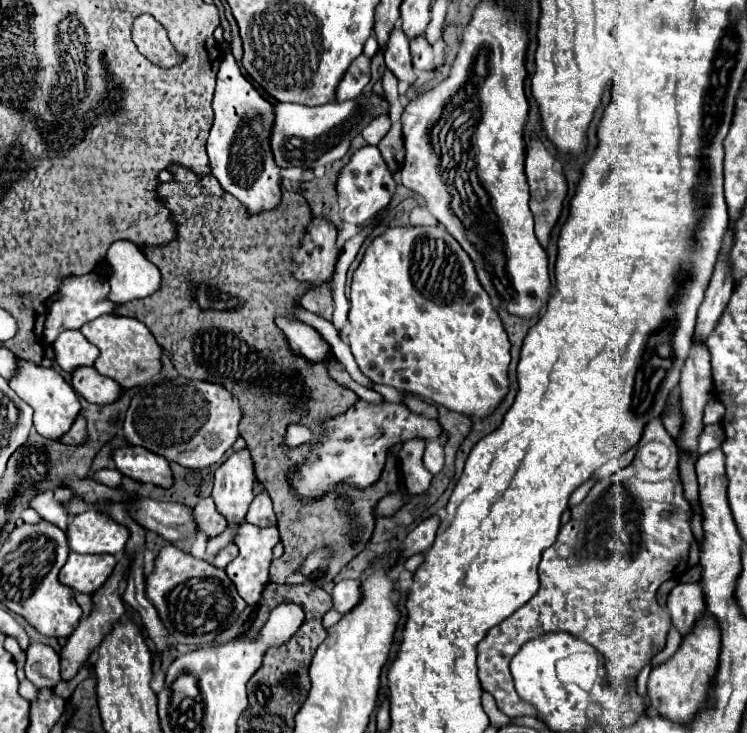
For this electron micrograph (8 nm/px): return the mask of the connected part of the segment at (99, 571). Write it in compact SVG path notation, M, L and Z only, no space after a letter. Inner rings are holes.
M70 553L66 565L60 569L60 583L78 593L94 593L114 571L116 559L112 555L80 555Z

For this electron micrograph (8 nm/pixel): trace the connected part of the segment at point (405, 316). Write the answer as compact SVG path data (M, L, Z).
M406 225L406 227L388 227L382 235L374 237L372 243L368 245L358 269L354 271L352 277L352 293L350 293L350 313L348 319L352 323L352 331L348 333L348 345L352 349L352 355L356 359L356 363L360 363L360 369L364 371L364 375L368 375L374 383L382 383L382 385L390 385L396 387L398 391L408 391L414 395L420 395L424 399L430 399L438 405L444 405L452 411L460 411L472 417L486 417L488 413L492 413L500 401L504 399L506 391L508 391L508 363L510 363L510 343L506 337L506 331L502 327L500 315L496 313L496 309L490 303L488 293L484 291L484 287L478 281L476 269L472 259L466 255L466 251L460 247L460 243L446 231L444 225Z

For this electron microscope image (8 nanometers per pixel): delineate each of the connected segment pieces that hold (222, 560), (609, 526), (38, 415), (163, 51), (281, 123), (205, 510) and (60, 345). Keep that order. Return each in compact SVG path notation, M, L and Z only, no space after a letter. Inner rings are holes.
M230 543L228 547L224 547L224 549L214 557L212 563L214 563L216 567L222 567L222 569L224 569L224 567L226 567L226 565L236 557L236 555L238 555L238 547L236 547L234 543Z
M660 417L652 419L644 427L638 447L648 441L662 441L672 451L668 467L660 469L658 475L674 483L674 499L670 503L644 501L640 495L634 493L634 487L630 481L622 483L612 477L608 477L608 481L606 479L598 481L590 489L592 493L588 493L580 505L572 507L572 517L566 525L562 525L554 545L550 545L542 553L542 563L538 569L540 589L536 591L536 595L528 603L524 603L518 611L514 611L508 619L504 619L500 625L492 627L486 633L486 637L478 643L478 677L480 677L482 689L494 695L498 709L508 717L536 715L532 707L528 707L516 695L512 675L508 669L512 655L516 655L516 651L524 645L524 641L532 639L534 635L540 635L544 631L568 631L584 639L586 643L592 643L606 659L606 669L610 673L612 685L622 685L626 677L636 677L640 669L650 661L654 651L664 647L666 633L670 627L670 615L662 607L658 607L656 591L666 579L678 577L688 569L686 563L688 563L688 553L690 553L694 535L690 529L690 519L692 519L690 505L682 495L682 483L678 477L678 449Z
M16 359L16 371L10 379L10 387L16 391L16 395L26 401L34 409L34 427L40 435L48 439L60 439L68 431L68 427L74 423L76 415L80 413L80 401L70 387L70 383L56 371L48 369L36 363L30 363L26 359Z
M140 19L140 21L136 21L134 43L156 65L170 67L176 61L180 61L174 47L172 47L172 43L168 41L168 35L166 35L164 27L160 23L156 23L156 19Z
M370 93L368 97L348 99L342 103L326 103L326 105L296 105L296 103L276 103L276 127L272 133L272 151L276 155L276 163L280 167L306 167L316 169L324 167L332 161L338 161L350 149L350 133L352 139L376 117L388 115L388 99L386 95Z
M210 497L200 499L200 503L194 507L194 511L196 511L196 521L200 523L200 531L204 531L208 537L214 537L220 531L224 531L228 521L216 509L216 503Z
M78 329L62 331L52 347L56 353L56 363L68 373L74 371L74 367L92 365L98 357L98 349Z

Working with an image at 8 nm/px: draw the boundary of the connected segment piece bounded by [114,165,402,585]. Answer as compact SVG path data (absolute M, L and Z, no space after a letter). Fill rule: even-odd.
M172 165L170 171L174 173L176 179L172 183L160 183L158 195L166 203L166 207L176 215L176 221L180 223L180 235L170 245L140 249L146 255L146 259L150 259L160 269L162 287L156 295L120 305L118 311L114 313L140 319L152 331L156 341L170 353L172 363L182 377L226 387L240 401L242 419L240 419L238 431L246 439L246 445L252 451L252 457L258 469L256 479L266 487L266 491L272 497L278 529L280 529L280 541L284 545L284 555L280 559L272 559L270 581L288 583L288 585L332 581L350 559L354 559L358 553L364 551L366 543L370 541L376 525L374 509L378 501L384 495L392 495L400 491L398 451L402 445L396 443L390 447L380 479L364 489L358 489L348 483L336 483L336 485L330 485L328 491L316 499L300 499L288 479L288 475L306 461L312 449L308 447L308 443L302 443L300 447L284 445L288 425L304 425L304 427L310 427L316 435L324 435L322 433L324 425L320 423L324 423L332 415L346 413L348 407L360 401L360 397L352 389L340 385L330 377L328 361L312 363L304 355L294 353L288 343L288 337L274 321L278 315L296 319L294 311L302 309L296 299L308 291L308 283L294 277L290 255L294 255L294 249L300 249L304 241L306 229L312 219L310 205L302 195L284 189L282 203L276 209L262 215L248 217L240 201L236 201L230 193L226 193L214 175L198 177L196 173L180 165ZM322 547L330 547L332 555L328 557L326 571L318 579L310 579L300 571L300 567L304 565L308 555L312 555Z

